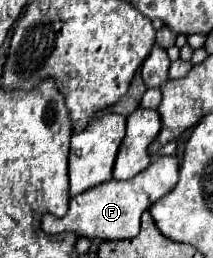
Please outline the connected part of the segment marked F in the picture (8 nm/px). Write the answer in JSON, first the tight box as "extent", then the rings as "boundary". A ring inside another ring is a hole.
{"extent":[41,156,179,240],"boundary":[[[159,156],[153,158],[151,164],[139,172],[135,178],[127,182],[109,180],[101,186],[93,186],[85,190],[83,194],[71,198],[69,210],[63,218],[57,218],[53,214],[43,214],[41,228],[45,234],[63,234],[73,232],[81,238],[89,240],[125,240],[133,238],[139,232],[139,218],[141,214],[161,196],[165,196],[179,178],[179,162],[175,156]]]}

